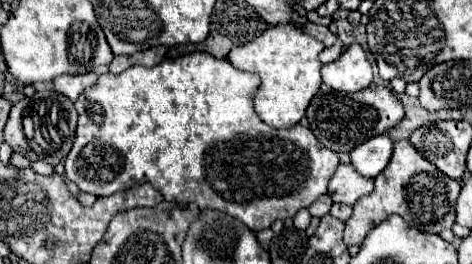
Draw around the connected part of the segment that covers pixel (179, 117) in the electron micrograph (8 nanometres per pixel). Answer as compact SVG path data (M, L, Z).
M194 52L194 54L186 54L174 60L162 60L158 66L154 68L144 68L144 66L134 66L124 70L122 74L102 74L98 76L98 82L90 88L84 90L78 100L76 100L76 110L78 110L78 128L76 128L76 140L74 146L70 150L70 154L64 160L66 166L66 178L72 180L82 192L94 194L96 198L102 196L112 196L118 190L126 190L126 188L134 188L140 186L144 182L152 184L168 202L194 202L198 204L200 210L218 210L224 214L230 214L232 218L238 218L240 222L244 222L252 232L260 232L264 228L270 228L270 224L274 220L284 220L284 218L292 218L300 208L310 206L314 200L318 200L322 194L326 194L326 186L330 176L334 174L338 162L338 154L334 150L328 150L324 146L320 146L320 142L314 138L314 134L310 132L310 128L304 128L300 124L292 126L292 128L284 128L284 130L276 130L268 124L264 124L258 114L254 112L254 92L260 84L260 78L250 74L250 72L240 72L236 70L228 60L218 60L208 52Z

